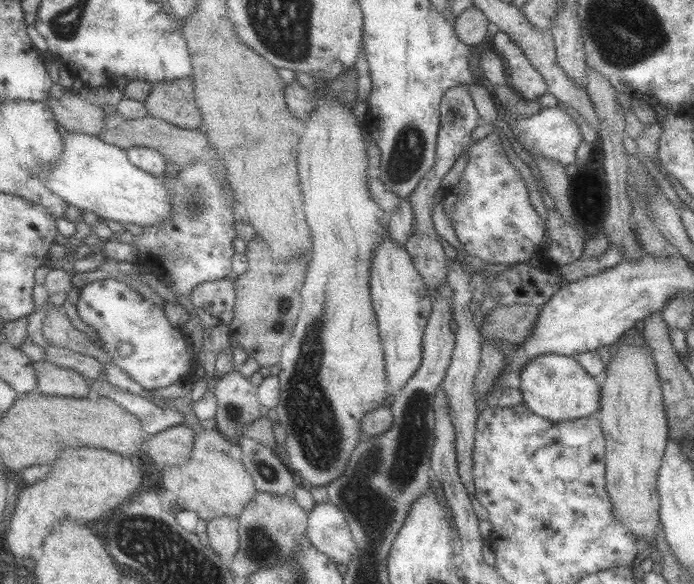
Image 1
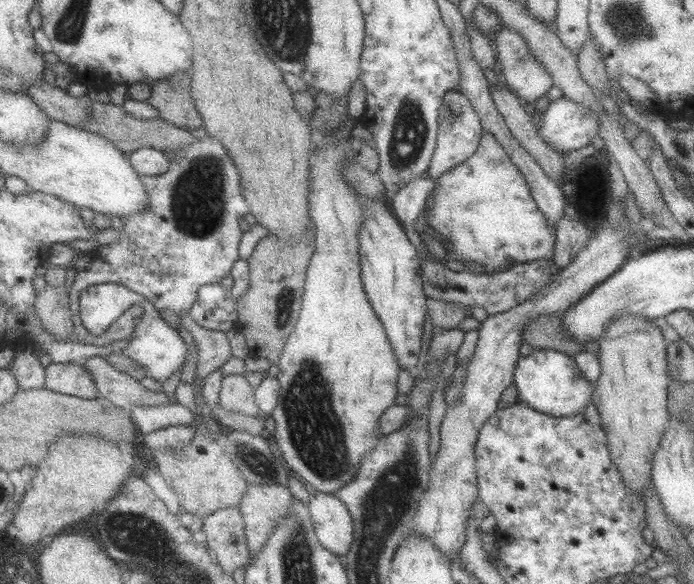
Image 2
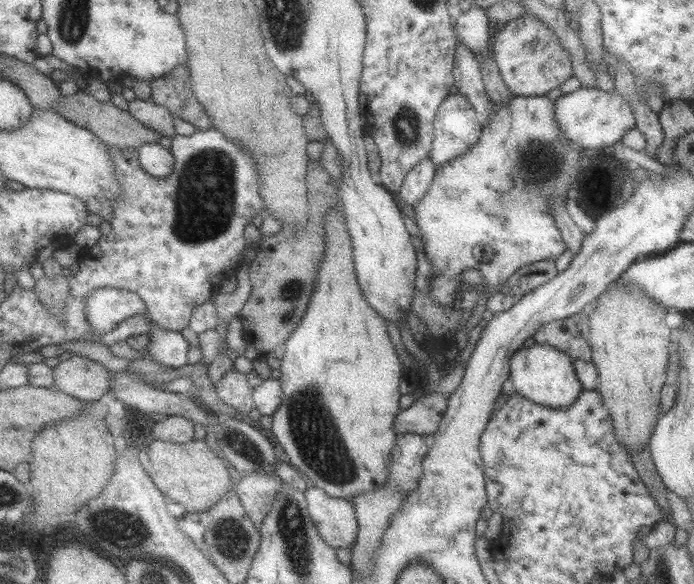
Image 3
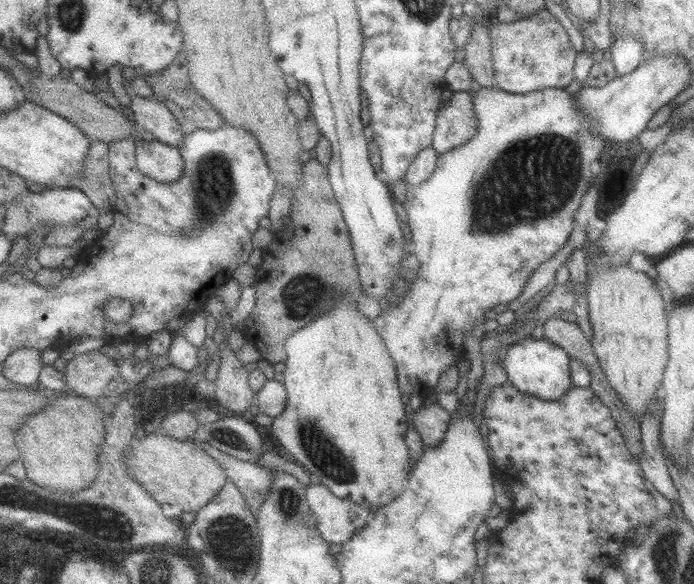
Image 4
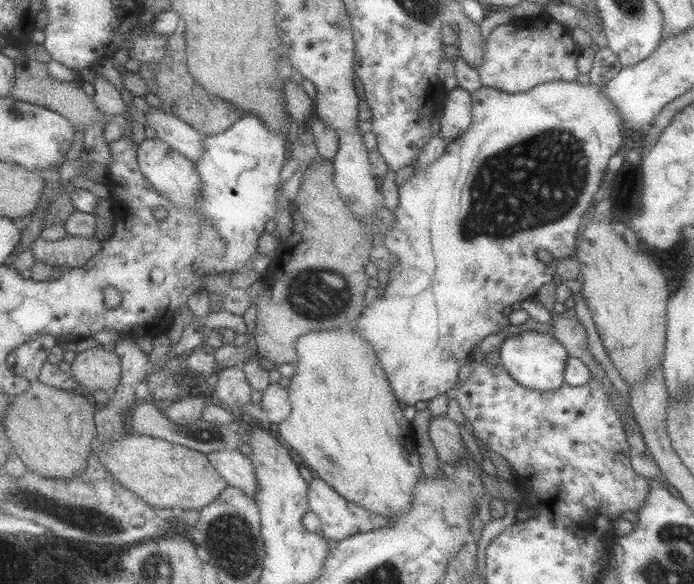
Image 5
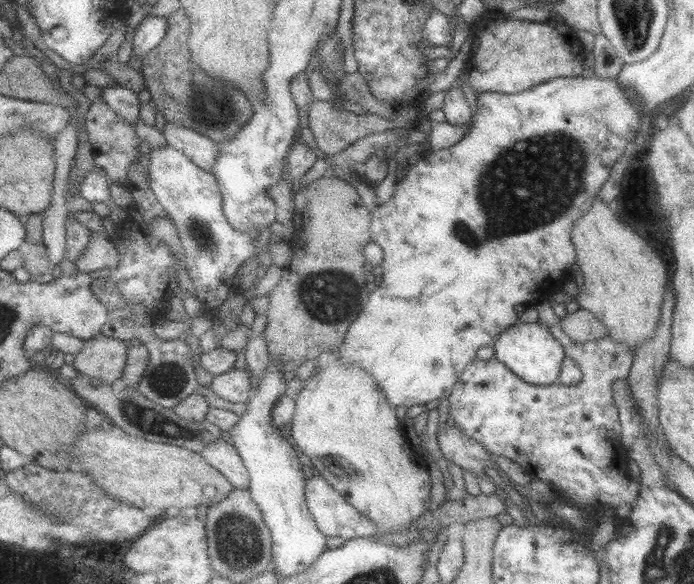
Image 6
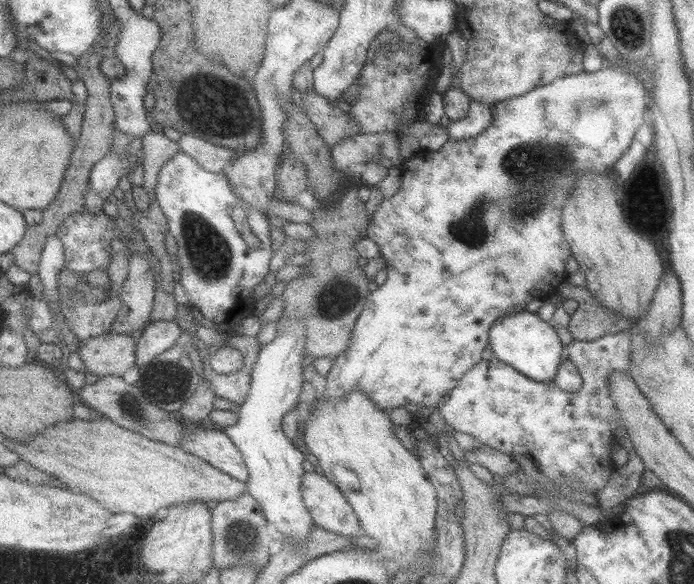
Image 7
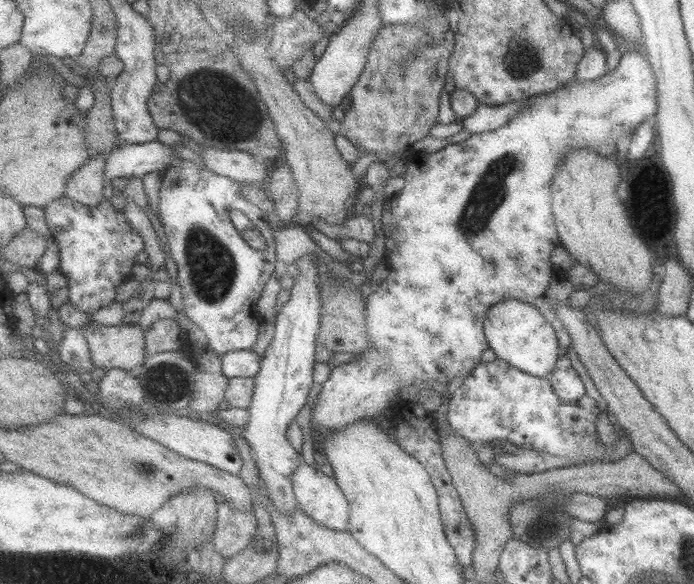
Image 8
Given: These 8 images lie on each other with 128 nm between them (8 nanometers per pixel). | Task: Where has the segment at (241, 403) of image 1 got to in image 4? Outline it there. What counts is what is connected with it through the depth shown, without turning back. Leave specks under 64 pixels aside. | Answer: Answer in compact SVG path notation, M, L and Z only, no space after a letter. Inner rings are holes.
M227 339L219 349L222 363L215 380L217 402L225 413L247 416L251 404L257 403L256 392L250 385L250 372L231 350Z

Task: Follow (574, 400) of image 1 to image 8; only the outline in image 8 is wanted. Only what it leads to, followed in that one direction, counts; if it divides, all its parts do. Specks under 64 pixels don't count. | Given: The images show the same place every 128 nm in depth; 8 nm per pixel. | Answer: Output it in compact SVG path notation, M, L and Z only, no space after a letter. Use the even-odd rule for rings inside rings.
M519 299L493 305L485 321L486 336L497 358L539 378L547 377L555 366L555 360L562 355L553 329L549 326L549 320L545 322L532 303L521 302Z

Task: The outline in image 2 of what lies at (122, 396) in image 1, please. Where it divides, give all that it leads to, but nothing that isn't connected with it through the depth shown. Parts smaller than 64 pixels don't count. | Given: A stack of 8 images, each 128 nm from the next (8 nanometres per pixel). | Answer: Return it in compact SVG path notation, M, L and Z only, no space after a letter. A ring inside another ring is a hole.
M161 404L162 406L135 406L130 410L136 426L145 434L161 428L177 425L194 425L195 416L184 404Z

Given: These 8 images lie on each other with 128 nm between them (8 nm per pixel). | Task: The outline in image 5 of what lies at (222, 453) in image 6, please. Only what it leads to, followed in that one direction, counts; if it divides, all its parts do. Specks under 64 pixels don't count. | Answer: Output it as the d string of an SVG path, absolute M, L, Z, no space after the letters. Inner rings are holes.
M215 450L207 454L215 468L227 479L230 486L239 487L250 497L257 496L259 478L250 457L239 450Z

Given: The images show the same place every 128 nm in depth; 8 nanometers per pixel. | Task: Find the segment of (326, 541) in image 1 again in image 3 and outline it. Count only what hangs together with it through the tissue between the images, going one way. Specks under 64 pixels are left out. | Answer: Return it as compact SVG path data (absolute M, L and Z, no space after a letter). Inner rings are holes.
M317 486L305 491L310 513L327 544L335 548L352 548L359 534L359 519L353 502L331 496Z

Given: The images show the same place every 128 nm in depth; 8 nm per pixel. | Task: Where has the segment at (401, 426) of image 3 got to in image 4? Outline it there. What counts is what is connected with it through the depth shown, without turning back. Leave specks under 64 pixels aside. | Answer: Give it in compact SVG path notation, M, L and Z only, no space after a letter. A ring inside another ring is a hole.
M435 402L421 406L414 416L409 418L409 424L421 433L428 447L439 446L445 440L447 428L451 424L452 415L440 405Z

